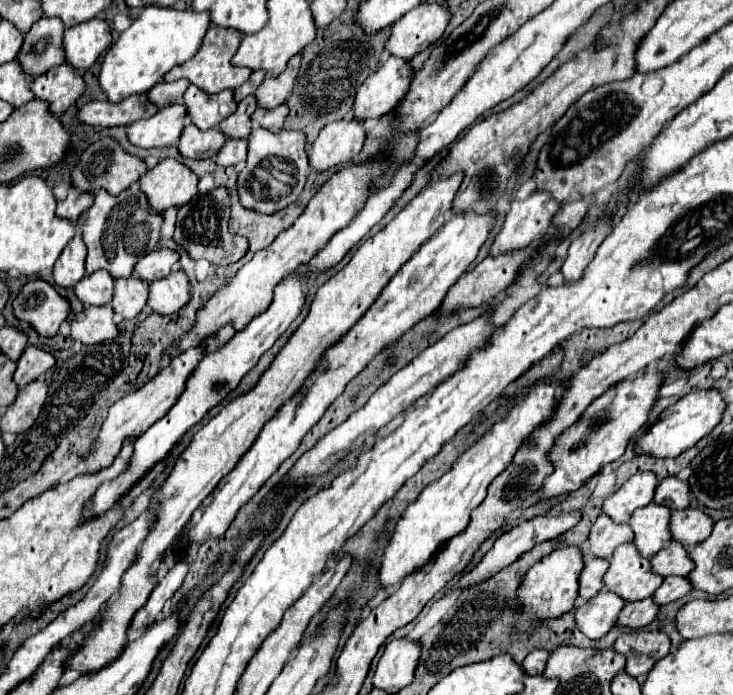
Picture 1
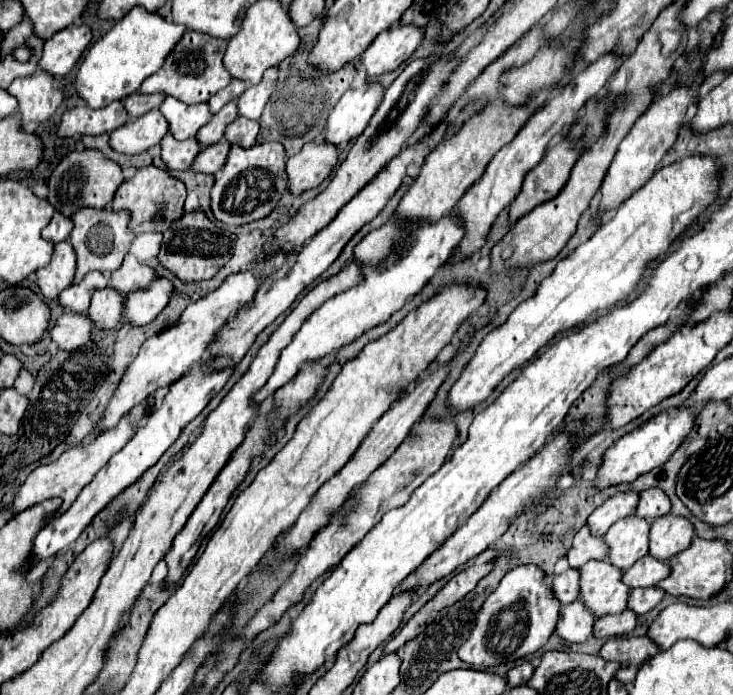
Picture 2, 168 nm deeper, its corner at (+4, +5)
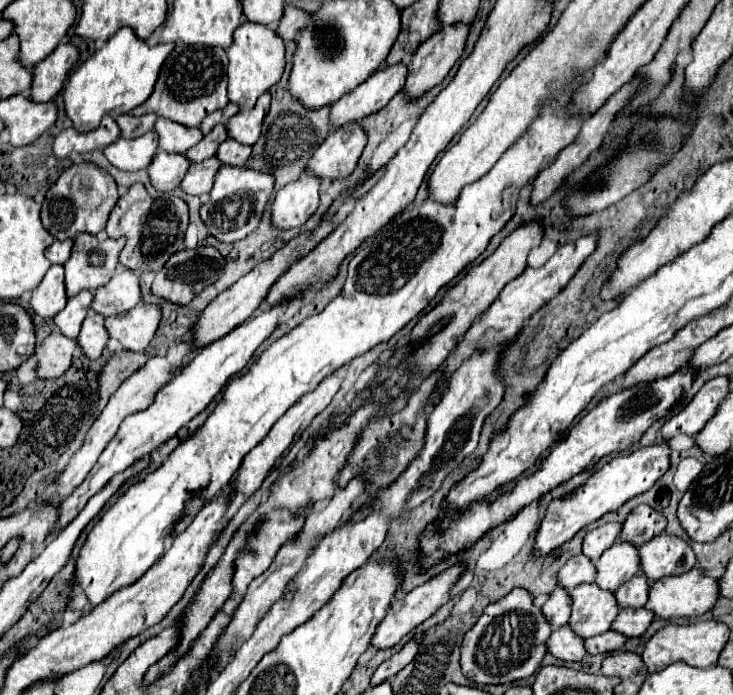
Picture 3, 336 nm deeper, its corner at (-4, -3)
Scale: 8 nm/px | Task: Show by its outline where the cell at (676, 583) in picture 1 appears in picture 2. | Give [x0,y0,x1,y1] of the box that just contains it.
[628,587,666,615]

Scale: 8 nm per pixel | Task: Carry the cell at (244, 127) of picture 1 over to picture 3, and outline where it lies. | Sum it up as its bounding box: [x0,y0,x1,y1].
[186,125,228,163]

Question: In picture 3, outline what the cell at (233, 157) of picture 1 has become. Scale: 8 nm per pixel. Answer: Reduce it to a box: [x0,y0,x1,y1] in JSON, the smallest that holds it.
[180,157,220,197]

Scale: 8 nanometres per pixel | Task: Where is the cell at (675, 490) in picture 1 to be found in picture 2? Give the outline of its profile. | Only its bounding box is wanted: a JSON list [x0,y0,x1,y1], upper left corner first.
[636,487,672,521]

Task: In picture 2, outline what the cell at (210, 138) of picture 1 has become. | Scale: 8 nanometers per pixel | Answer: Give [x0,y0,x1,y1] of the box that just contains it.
[160,133,200,171]

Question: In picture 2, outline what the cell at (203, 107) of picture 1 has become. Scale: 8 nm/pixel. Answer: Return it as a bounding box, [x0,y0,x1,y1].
[160,97,212,139]

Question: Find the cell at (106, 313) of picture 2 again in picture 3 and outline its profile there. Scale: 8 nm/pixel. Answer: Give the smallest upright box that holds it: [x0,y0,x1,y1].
[78,311,108,359]

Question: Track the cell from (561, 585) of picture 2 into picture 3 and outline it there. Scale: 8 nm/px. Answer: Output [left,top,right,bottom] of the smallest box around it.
[542,589,568,629]

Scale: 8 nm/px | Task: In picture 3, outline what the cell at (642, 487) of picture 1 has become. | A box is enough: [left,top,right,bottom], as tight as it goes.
[582,523,620,561]

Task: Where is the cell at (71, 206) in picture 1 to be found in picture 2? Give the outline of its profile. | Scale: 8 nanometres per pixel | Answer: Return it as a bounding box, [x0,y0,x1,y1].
[42,211,72,243]

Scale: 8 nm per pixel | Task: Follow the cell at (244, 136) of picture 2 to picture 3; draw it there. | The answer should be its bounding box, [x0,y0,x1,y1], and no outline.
[216,139,252,167]

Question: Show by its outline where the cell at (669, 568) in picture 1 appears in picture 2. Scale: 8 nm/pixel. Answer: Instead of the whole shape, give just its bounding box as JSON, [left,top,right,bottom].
[624,555,672,587]

